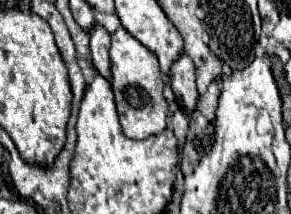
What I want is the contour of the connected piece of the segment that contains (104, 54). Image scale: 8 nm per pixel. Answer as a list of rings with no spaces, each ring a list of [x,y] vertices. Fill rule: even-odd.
[[[96,24],[90,32],[90,58],[94,62],[94,68],[104,76],[104,78],[110,78],[110,56],[108,56],[108,50],[110,50],[110,32]]]

